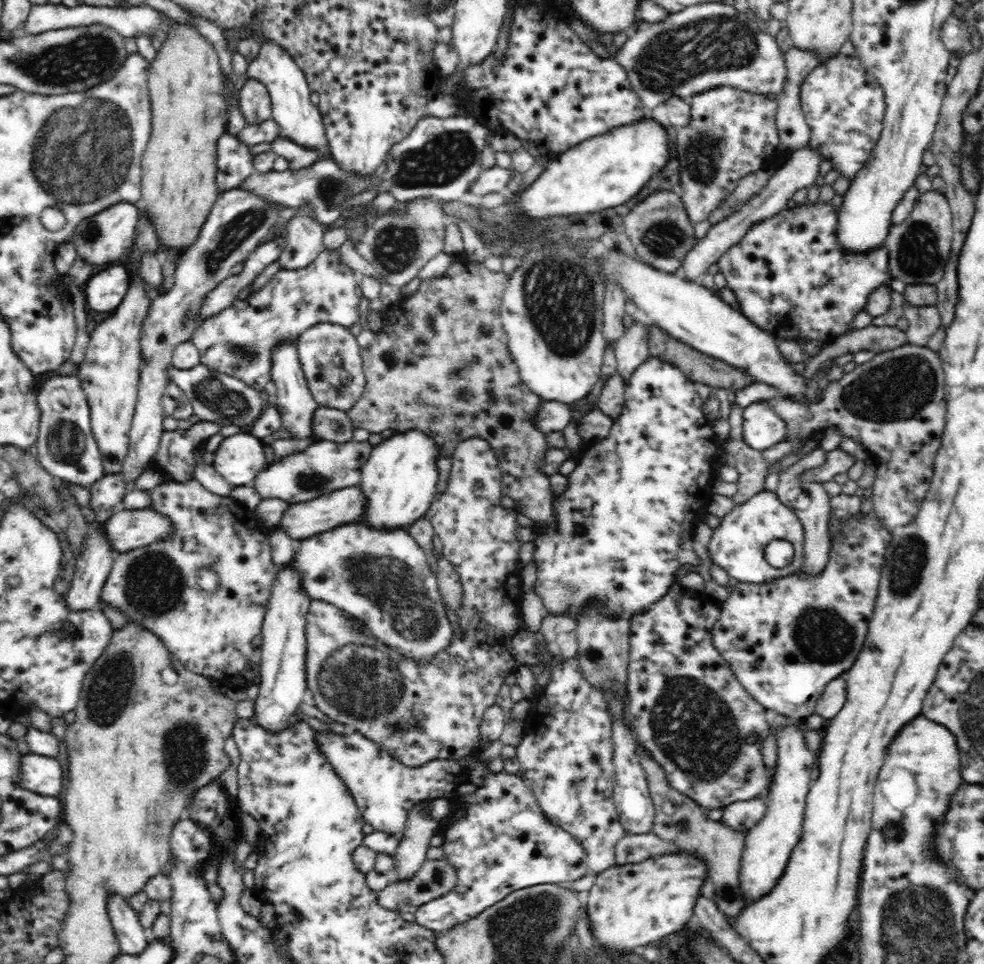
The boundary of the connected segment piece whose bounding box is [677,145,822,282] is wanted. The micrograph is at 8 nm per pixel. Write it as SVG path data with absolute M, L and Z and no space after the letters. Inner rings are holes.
M807 145L801 150L796 150L790 156L784 156L782 162L776 166L776 172L772 175L768 183L759 191L758 194L750 197L738 211L730 213L724 220L711 226L705 238L698 240L697 244L690 252L686 252L682 266L677 274L689 281L700 281L706 273L706 269L734 244L738 243L747 234L752 225L756 225L760 220L768 220L780 210L787 208L788 200L794 196L794 192L800 188L809 188L820 171L822 157L818 151L814 151Z

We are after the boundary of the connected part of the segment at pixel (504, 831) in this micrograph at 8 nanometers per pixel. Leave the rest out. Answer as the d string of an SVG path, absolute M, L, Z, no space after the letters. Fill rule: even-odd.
M315 731L314 741L352 793L364 822L371 824L375 831L391 835L403 831L409 810L418 801L445 798L450 801L452 811L461 807L467 808L463 819L453 823L449 817L450 823L440 831L443 836L441 847L445 853L444 860L456 869L458 880L456 880L456 886L448 894L442 894L418 906L415 912L415 922L428 930L448 932L456 924L462 924L476 914L484 912L486 908L494 906L518 888L522 890L534 884L570 884L588 874L585 851L581 844L572 836L572 833L566 832L548 820L532 789L524 782L521 775L508 774L505 771L492 773L488 769L489 764L479 760L477 751L469 753L464 758L458 758L458 760L452 758L450 760L431 760L422 766L410 768L400 763L388 751L384 751L378 743L372 742L356 731L348 732L348 735Z

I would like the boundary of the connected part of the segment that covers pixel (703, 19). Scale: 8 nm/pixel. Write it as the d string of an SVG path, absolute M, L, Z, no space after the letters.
M725 2L695 4L671 13L662 22L647 23L642 20L612 58L626 71L632 89L638 94L644 109L649 112L660 104L665 104L670 98L678 97L688 101L689 98L719 86L732 86L758 95L778 95L784 88L787 75L785 56L775 37L760 29L761 23L752 14L738 10L737 5L726 5Z

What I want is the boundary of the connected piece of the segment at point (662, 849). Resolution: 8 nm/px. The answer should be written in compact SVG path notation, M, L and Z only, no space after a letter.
M652 831L650 834L627 834L616 844L614 865L638 864L658 855L680 853L673 842L660 839Z

